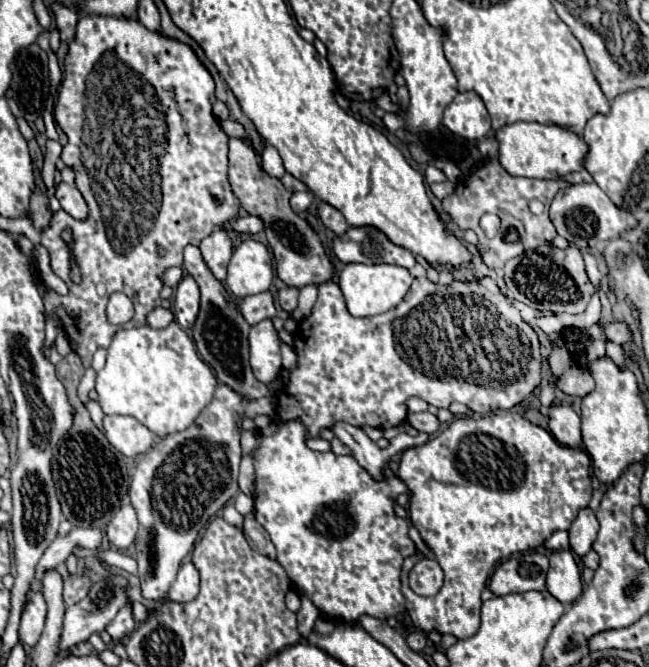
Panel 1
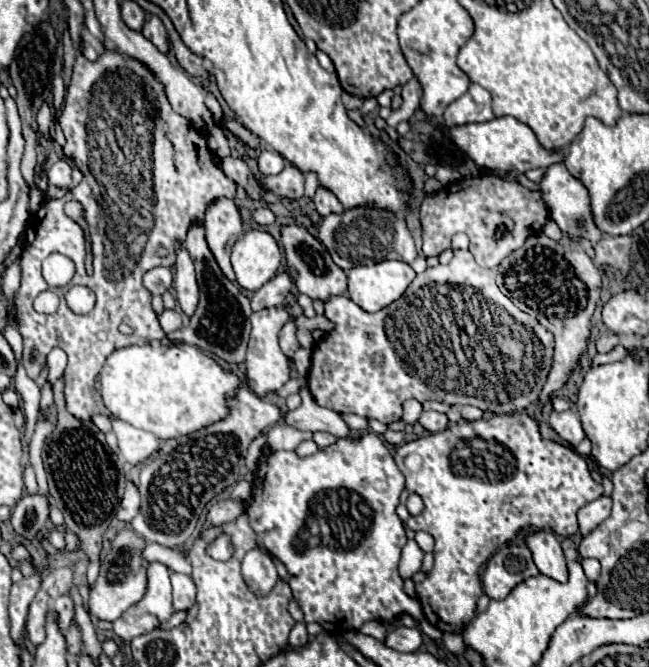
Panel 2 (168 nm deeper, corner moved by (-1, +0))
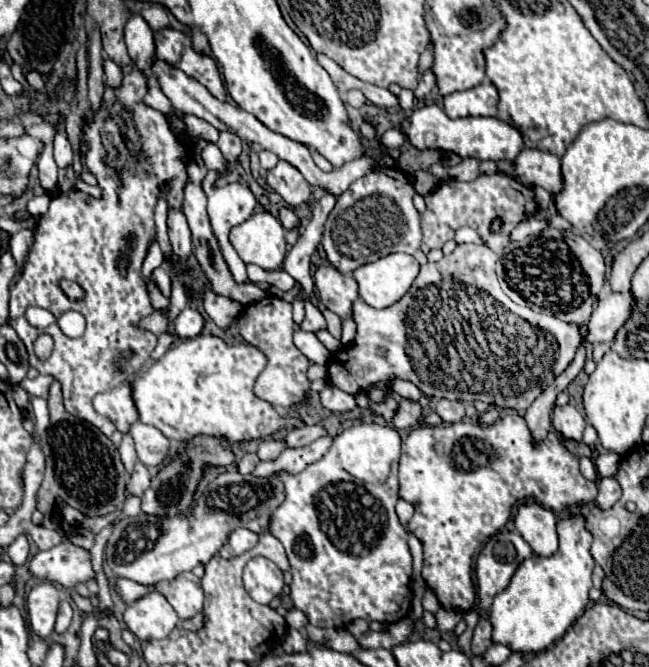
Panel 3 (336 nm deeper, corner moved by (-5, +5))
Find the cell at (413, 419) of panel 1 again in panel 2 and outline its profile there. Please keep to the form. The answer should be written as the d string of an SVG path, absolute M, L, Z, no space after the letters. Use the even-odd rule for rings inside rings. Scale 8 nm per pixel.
M424 411L420 415L420 423L428 429L428 431L444 431L448 427L448 417L444 413L436 413L436 411Z

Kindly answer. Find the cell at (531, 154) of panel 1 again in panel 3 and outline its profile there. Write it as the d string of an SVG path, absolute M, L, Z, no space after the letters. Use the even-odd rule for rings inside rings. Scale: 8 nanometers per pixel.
M436 104L424 106L420 110L414 110L404 122L402 132L408 136L410 144L426 150L426 148L440 148L448 152L456 152L462 158L476 158L476 160L516 160L518 154L526 148L522 132L498 118L486 118L486 116L468 116L468 118L456 118L450 120L442 108Z

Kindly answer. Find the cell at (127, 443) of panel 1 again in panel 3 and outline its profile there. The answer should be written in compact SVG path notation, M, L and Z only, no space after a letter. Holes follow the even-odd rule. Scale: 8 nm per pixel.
M134 422L130 426L130 436L134 438L136 454L142 464L158 466L162 464L164 456L168 454L168 438L154 426Z

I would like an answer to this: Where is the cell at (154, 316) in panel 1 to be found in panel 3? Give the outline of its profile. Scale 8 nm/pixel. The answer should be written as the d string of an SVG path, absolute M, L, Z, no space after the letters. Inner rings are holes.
M184 308L174 322L174 330L178 334L178 338L194 338L200 334L204 326L204 318L200 316L200 312L192 310L192 308Z

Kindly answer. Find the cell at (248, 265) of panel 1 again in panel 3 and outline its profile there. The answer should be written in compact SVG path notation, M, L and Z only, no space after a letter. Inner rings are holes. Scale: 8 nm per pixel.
M270 212L254 214L234 226L230 242L246 264L256 264L264 270L278 270L286 256L284 228Z

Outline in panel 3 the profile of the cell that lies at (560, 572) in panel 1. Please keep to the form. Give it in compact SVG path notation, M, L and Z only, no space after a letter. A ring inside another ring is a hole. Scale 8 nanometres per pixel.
M522 504L514 518L516 530L538 556L552 556L558 550L556 514L540 504Z

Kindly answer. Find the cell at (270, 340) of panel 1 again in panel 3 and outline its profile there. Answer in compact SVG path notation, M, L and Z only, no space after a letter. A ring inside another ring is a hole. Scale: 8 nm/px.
M266 296L260 302L254 302L246 306L240 316L238 316L238 328L242 338L256 346L268 360L266 368L260 372L254 384L254 394L274 406L280 408L290 408L292 404L298 404L306 398L310 390L310 382L306 378L306 368L308 368L308 358L294 346L292 342L292 304L284 302L276 296Z

